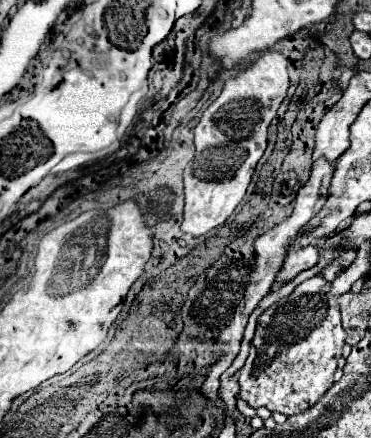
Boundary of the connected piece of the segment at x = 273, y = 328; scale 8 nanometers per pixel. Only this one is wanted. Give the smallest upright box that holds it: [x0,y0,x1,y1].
[239,275,345,415]

